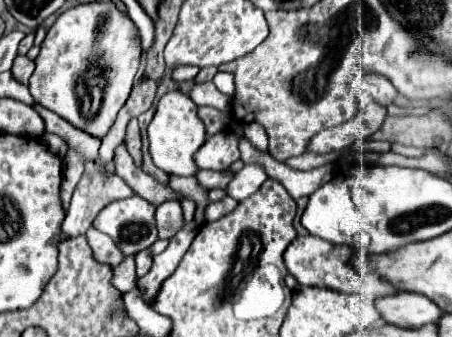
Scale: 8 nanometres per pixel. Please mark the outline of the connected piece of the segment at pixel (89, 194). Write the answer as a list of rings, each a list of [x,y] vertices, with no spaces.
[[[86,161],[84,167],[86,167],[84,177],[80,179],[80,183],[72,195],[68,215],[62,225],[62,231],[68,237],[84,235],[92,227],[92,221],[96,219],[96,215],[104,209],[104,205],[108,201],[135,195],[126,185],[126,181],[120,179],[118,175],[102,177],[94,169],[94,163],[90,163],[90,161]]]

